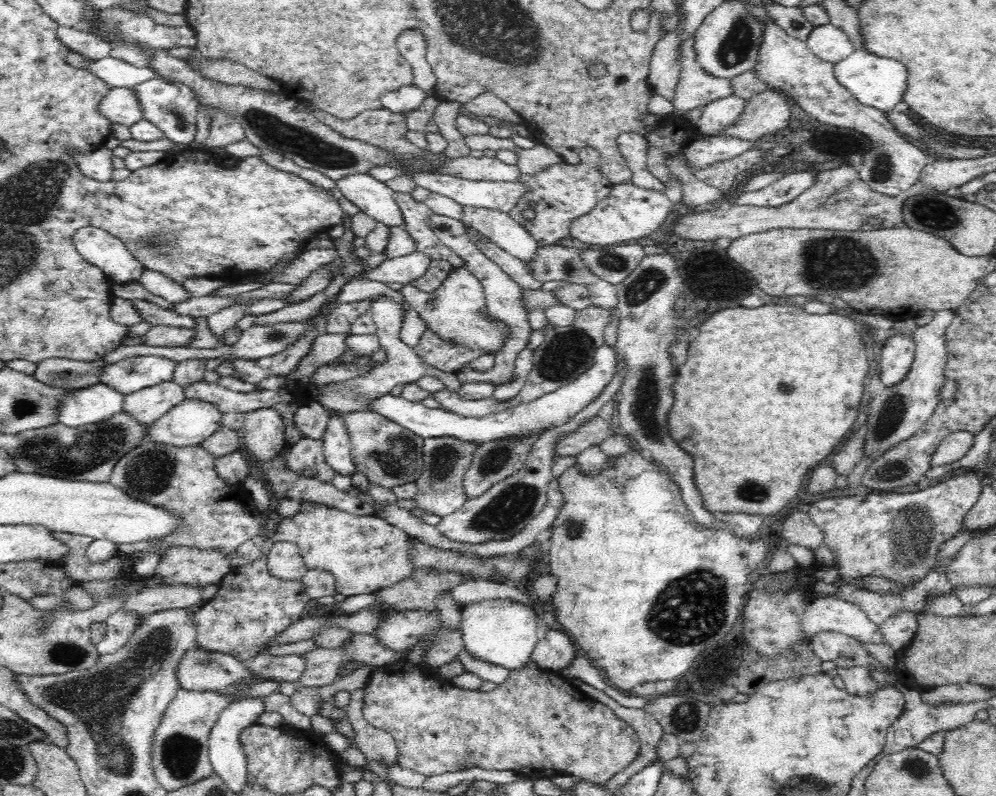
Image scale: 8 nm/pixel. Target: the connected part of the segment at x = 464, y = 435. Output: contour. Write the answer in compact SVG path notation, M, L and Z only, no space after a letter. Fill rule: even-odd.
M604 344L596 350L594 364L584 374L581 374L574 382L565 384L554 392L546 394L528 404L510 408L483 417L464 416L446 412L438 408L426 408L422 403L404 400L396 394L382 396L371 403L371 411L382 413L382 416L397 422L405 429L411 430L422 438L440 438L442 436L453 436L464 442L473 442L482 446L490 440L502 440L502 438L530 438L532 434L558 428L566 424L568 418L574 418L578 412L582 412L587 405L590 405L600 394L603 388L610 384L610 380L616 374L616 352L615 347Z

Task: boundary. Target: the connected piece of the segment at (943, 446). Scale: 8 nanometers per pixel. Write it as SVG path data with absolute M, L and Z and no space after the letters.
M966 431L950 433L935 448L931 456L932 468L944 468L945 464L960 460L972 448L974 437L975 435Z

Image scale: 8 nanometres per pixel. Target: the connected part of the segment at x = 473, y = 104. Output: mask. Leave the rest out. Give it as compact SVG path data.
M489 90L465 103L464 109L476 116L490 116L498 120L523 123L517 112L514 112L506 102Z

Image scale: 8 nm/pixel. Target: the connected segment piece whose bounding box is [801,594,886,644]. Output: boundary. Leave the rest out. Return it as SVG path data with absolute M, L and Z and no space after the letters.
M835 594L814 598L804 609L801 623L805 634L812 638L830 631L852 636L863 643L886 643L880 624L874 624L857 604L846 602Z

